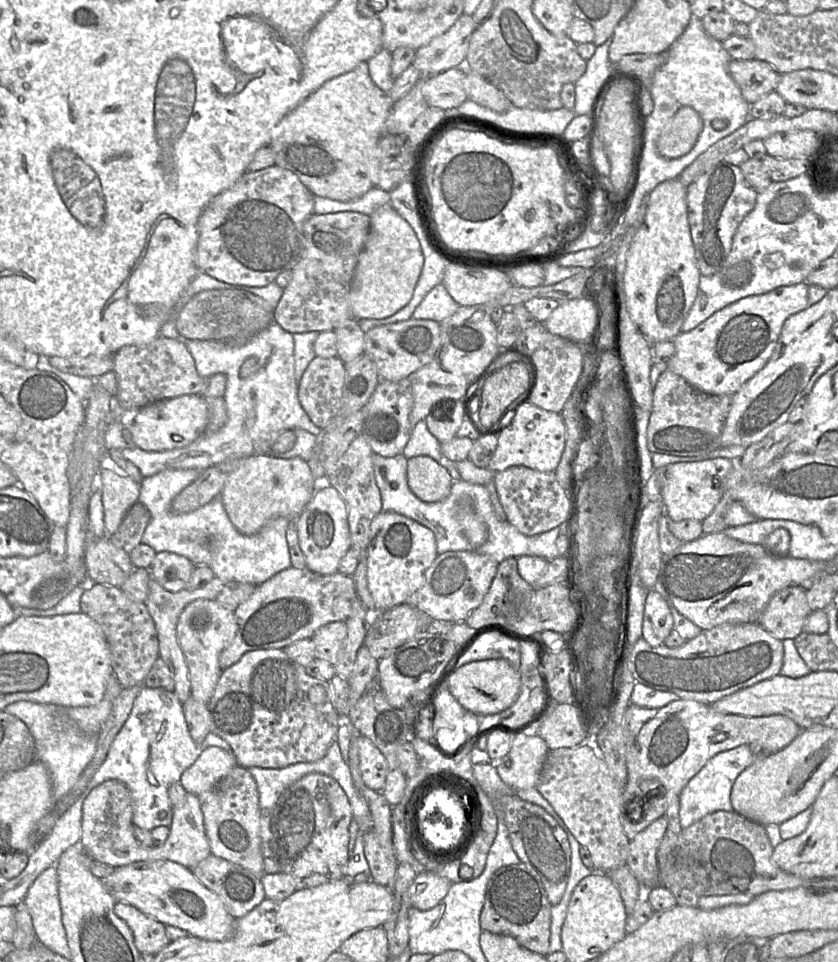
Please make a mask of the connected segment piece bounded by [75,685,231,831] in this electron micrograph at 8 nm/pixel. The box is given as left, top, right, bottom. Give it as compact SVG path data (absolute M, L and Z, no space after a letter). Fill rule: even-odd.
M142 685L130 715L114 738L105 760L75 803L83 805L88 793L102 782L119 780L131 793L134 826L148 831L159 826L169 827L173 818L173 808L168 796L169 786L179 782L183 772L196 761L201 750L210 746L231 751L229 744L212 732L201 745L197 745L190 736L183 704L175 693ZM161 811L166 812L165 819L159 819L158 814Z

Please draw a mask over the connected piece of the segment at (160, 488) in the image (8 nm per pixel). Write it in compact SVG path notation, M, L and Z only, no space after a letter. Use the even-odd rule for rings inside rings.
M167 469L141 480L138 502L150 513L150 521L141 543L150 546L156 553L167 551L184 556L195 567L209 566L214 575L224 581L260 585L292 566L286 532L294 520L276 517L256 534L246 536L234 527L219 496L196 510L173 514L172 500L199 475L200 471L197 469Z

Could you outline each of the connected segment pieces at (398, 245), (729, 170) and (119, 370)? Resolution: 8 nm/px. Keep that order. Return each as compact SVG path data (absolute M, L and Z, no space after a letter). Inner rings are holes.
M383 205L368 216L369 235L354 269L349 291L351 314L357 320L387 318L406 306L424 263L415 232L391 205Z
M720 161L686 187L687 210L696 265L701 276L716 274L723 267L732 247L733 237L742 220L753 210L758 193L745 179L739 166Z
M158 337L147 345L126 346L112 358L112 372L117 378L114 398L123 411L138 411L151 403L183 395L203 394L207 387L208 378L198 375L194 359L181 339Z

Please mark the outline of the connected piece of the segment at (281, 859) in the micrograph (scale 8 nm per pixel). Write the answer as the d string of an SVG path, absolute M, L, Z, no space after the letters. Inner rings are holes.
M310 773L279 796L271 818L272 858L283 873L294 877L299 888L316 887L345 877L348 864L352 807L340 784L332 777Z

